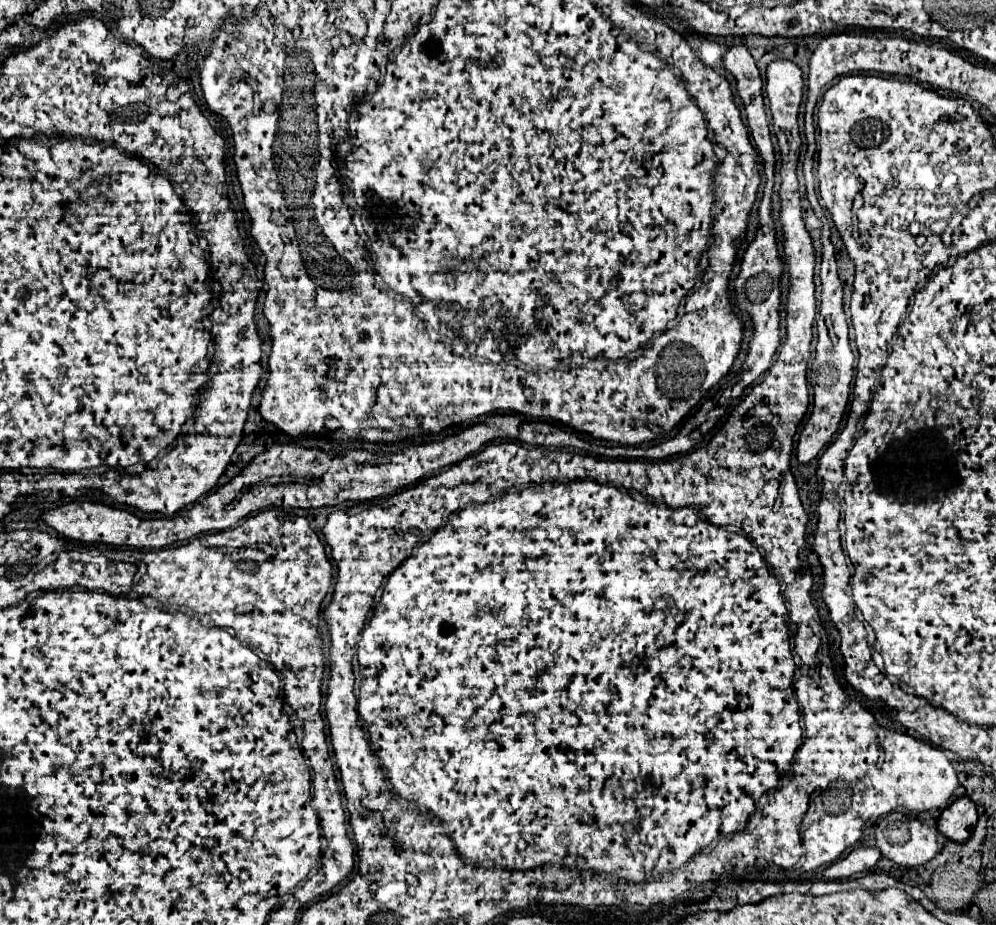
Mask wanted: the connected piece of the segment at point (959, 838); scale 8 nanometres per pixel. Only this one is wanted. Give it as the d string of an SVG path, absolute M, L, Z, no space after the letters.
M963 796L943 810L937 828L945 838L963 844L971 838L975 824L977 824L977 808L969 798Z

